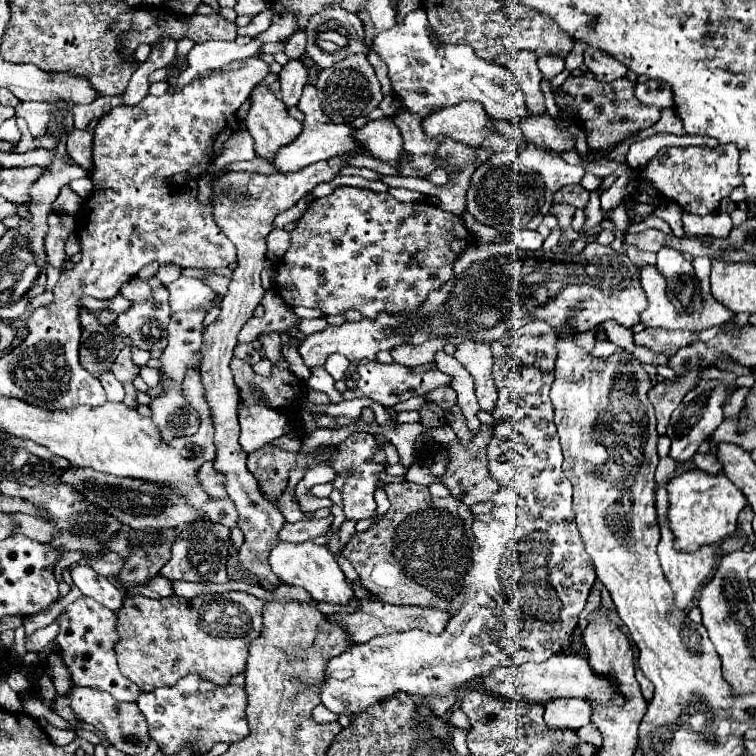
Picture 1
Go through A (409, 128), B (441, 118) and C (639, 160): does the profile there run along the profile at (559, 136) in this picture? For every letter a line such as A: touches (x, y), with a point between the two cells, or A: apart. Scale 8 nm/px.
A: touches (413, 114)
B: touches (461, 102)
C: apart

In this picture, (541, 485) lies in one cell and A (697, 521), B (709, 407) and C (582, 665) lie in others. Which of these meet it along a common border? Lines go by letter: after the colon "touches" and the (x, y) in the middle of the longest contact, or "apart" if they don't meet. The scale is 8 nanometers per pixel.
A: apart
B: apart
C: touches (518, 664)

